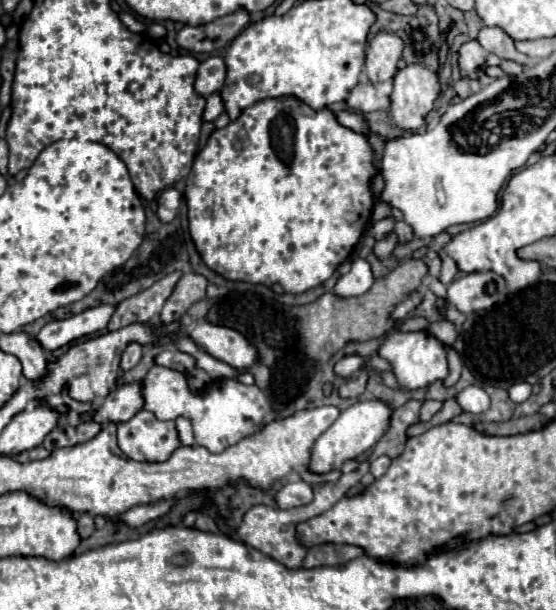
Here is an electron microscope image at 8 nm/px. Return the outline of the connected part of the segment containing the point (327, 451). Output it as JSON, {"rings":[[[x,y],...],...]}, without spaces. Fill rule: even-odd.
{"rings":[[[383,400],[357,402],[351,408],[343,410],[341,416],[335,420],[335,424],[331,424],[323,432],[323,436],[319,436],[319,440],[313,444],[313,448],[311,448],[311,470],[317,474],[323,474],[323,472],[341,468],[343,462],[353,460],[359,454],[373,448],[389,430],[391,414],[393,414],[393,410],[391,410],[389,402],[383,402]]]}

